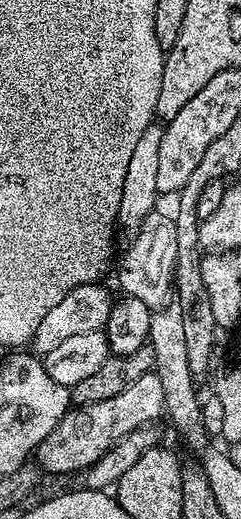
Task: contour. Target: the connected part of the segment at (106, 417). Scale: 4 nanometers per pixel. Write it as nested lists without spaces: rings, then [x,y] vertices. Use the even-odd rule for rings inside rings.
[[[148,373],[138,377],[137,381],[115,397],[83,406],[72,406],[62,421],[39,442],[38,466],[48,476],[67,475],[70,471],[81,473],[92,467],[117,441],[121,441],[125,433],[133,433],[133,429],[146,427],[159,421],[155,419],[164,418],[164,405],[165,389],[161,389],[161,381],[157,376]]]

